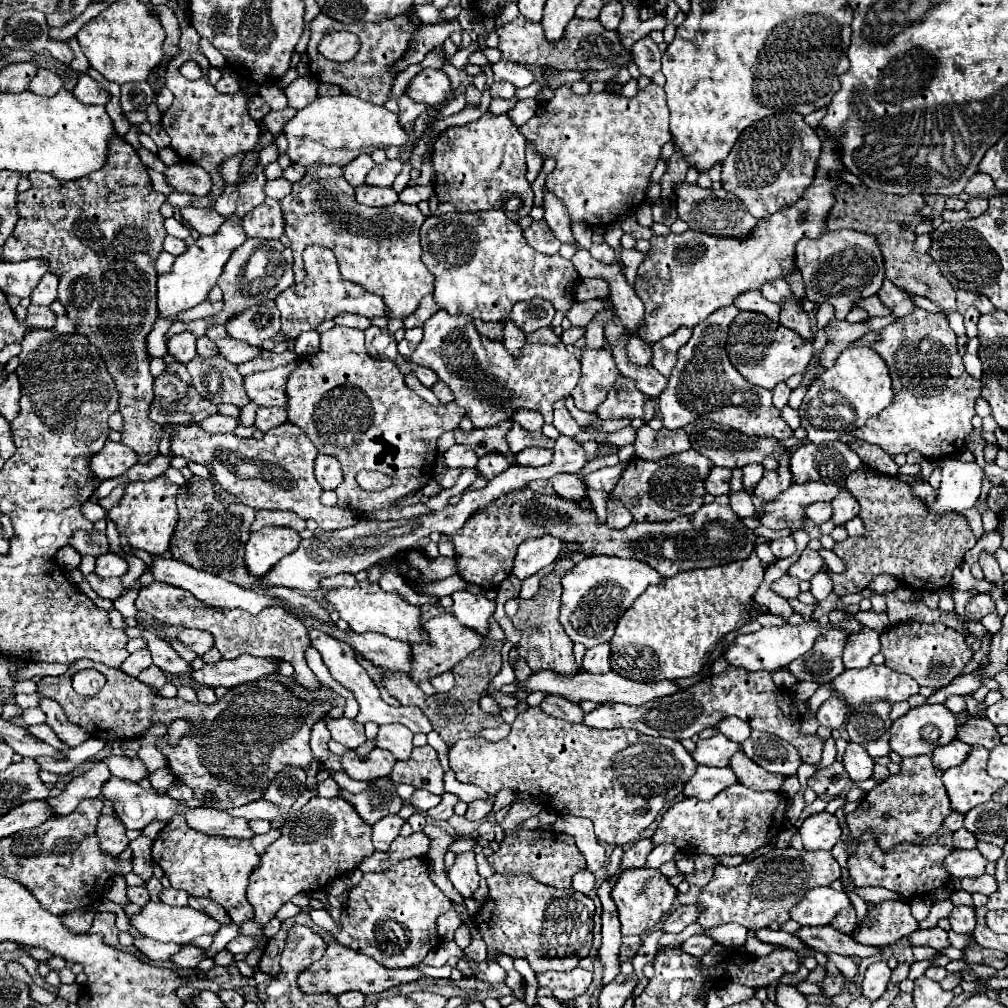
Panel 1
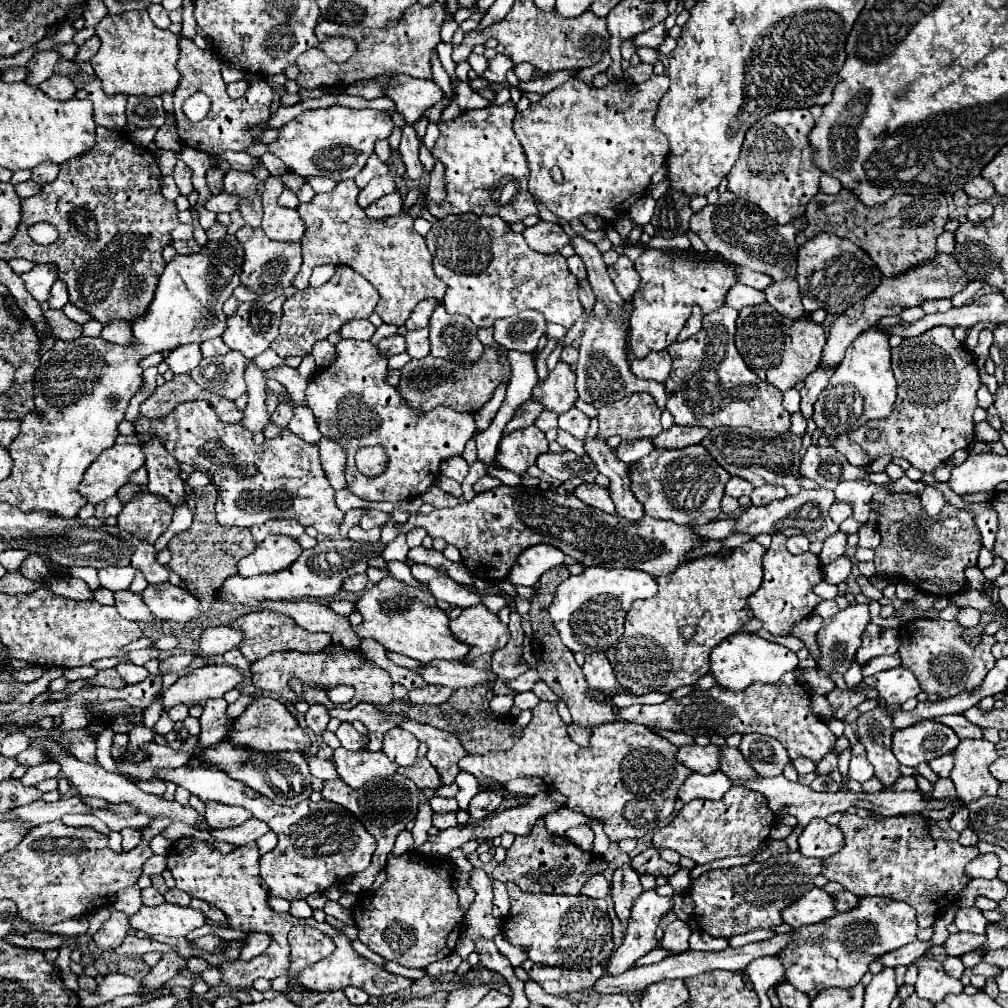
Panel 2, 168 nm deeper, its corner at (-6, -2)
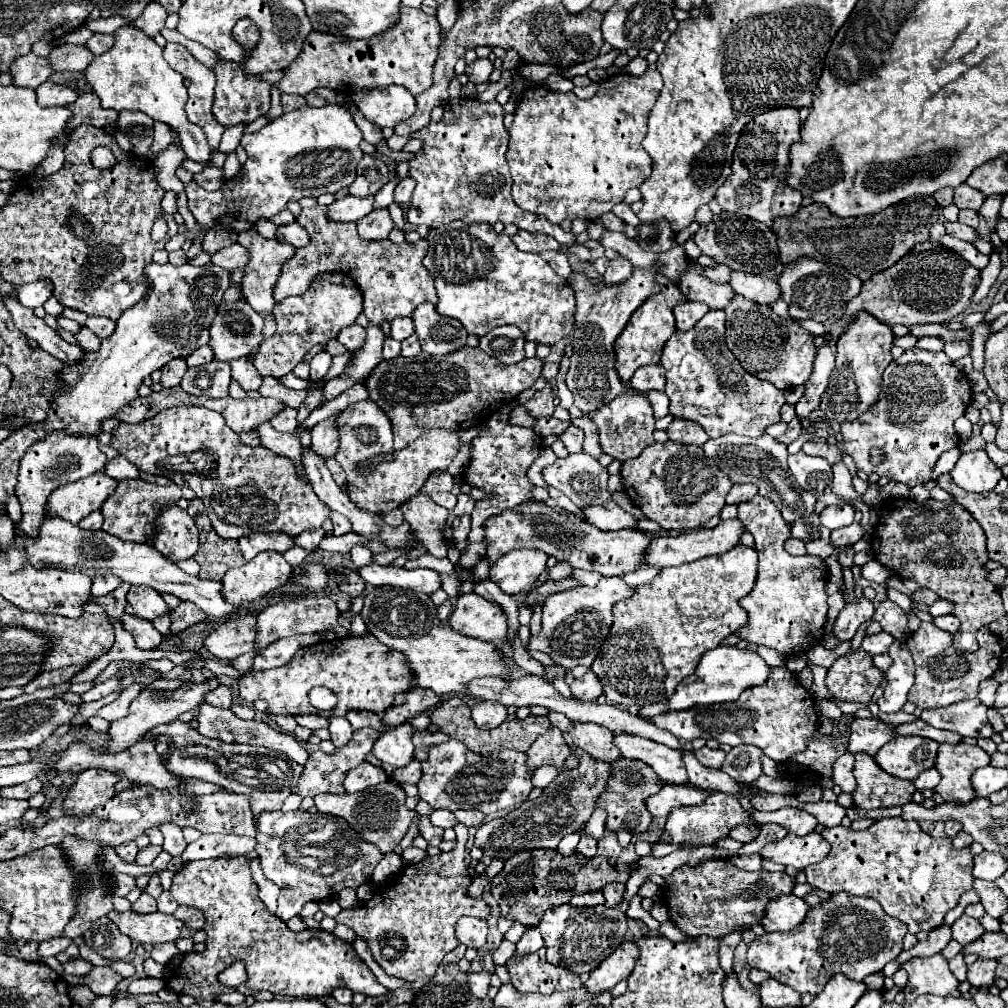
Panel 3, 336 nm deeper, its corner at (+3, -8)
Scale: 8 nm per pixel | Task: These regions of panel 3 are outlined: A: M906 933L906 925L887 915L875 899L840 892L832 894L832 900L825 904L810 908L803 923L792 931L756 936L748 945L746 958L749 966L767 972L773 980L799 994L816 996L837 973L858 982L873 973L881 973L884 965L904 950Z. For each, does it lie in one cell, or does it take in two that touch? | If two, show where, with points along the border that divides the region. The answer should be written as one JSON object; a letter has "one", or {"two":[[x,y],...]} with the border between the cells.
{"A":"one"}

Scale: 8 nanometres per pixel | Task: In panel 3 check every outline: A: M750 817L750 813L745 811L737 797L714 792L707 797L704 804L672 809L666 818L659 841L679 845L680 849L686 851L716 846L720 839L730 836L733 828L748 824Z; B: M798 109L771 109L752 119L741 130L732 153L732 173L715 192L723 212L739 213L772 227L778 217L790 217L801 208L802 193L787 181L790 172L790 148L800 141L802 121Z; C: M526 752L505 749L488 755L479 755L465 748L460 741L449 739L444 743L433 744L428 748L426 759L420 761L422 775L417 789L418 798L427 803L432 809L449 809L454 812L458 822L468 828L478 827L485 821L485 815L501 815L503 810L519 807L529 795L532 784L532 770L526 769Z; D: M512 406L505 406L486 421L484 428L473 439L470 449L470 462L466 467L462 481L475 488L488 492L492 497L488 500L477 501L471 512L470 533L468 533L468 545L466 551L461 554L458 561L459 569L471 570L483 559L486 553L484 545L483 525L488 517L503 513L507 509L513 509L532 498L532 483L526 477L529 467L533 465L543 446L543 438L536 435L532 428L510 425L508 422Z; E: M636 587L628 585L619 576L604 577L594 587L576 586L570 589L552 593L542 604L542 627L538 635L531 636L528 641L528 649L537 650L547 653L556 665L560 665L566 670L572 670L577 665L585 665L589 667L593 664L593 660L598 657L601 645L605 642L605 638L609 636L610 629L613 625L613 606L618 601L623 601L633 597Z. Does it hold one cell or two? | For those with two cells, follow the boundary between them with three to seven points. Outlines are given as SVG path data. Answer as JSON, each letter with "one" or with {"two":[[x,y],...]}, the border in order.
{"A":"one","B":"one","C":{"two":[[454,812],[457,809],[477,808],[484,815]]},"D":"one","E":"one"}

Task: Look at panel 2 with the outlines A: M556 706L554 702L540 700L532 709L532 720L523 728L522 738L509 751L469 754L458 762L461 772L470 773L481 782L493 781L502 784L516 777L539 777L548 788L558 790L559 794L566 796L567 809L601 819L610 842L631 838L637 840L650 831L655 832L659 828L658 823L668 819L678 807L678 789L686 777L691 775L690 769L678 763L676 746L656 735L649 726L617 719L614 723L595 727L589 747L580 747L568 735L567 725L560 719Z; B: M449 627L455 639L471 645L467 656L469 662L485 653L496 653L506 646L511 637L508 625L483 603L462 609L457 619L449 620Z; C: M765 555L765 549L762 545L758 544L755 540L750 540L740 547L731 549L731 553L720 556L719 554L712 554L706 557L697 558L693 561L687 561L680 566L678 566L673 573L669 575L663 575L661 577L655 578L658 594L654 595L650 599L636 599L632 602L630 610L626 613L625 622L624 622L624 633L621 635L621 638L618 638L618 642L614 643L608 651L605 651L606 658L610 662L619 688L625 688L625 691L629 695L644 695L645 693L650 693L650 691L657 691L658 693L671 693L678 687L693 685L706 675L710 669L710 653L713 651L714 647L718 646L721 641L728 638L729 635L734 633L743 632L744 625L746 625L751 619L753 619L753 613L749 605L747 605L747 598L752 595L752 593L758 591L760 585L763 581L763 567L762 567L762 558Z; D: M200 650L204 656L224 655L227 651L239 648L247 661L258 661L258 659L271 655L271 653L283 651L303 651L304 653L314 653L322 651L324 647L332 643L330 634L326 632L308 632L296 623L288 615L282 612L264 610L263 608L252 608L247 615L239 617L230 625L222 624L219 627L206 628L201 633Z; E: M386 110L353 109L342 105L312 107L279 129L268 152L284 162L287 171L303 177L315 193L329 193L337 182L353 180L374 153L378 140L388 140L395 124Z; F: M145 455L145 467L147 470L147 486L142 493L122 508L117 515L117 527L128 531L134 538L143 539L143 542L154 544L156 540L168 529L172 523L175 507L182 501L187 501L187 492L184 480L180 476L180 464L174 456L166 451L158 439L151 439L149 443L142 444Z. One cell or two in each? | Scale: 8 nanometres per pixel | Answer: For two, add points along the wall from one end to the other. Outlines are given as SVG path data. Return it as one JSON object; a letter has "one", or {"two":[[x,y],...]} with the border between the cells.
{"A":"one","B":"one","C":"one","D":{"two":[[231,623],[242,632],[243,639],[239,647]]},"E":{"two":[[306,181],[313,176],[323,175],[332,178],[336,182]]},"F":{"two":[[144,489],[152,494],[162,496],[174,507]]}}

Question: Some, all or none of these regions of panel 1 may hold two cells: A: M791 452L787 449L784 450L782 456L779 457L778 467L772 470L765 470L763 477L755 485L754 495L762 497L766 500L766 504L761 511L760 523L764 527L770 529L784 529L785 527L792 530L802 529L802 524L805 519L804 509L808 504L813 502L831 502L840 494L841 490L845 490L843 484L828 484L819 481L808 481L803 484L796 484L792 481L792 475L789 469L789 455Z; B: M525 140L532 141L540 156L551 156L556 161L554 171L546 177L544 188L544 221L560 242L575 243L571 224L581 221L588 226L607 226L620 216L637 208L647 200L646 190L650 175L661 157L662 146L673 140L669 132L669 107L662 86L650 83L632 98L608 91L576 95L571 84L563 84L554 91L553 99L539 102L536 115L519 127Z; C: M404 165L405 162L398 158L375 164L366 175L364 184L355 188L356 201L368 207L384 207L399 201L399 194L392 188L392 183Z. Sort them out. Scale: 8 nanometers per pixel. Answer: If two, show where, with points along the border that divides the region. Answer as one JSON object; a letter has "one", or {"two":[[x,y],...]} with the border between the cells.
{"A":{"two":[[793,484],[790,484],[775,498],[766,501]]},"B":{"two":[[544,188],[551,191],[564,205],[570,224]]},"C":{"two":[[364,182],[376,186],[391,186]]}}

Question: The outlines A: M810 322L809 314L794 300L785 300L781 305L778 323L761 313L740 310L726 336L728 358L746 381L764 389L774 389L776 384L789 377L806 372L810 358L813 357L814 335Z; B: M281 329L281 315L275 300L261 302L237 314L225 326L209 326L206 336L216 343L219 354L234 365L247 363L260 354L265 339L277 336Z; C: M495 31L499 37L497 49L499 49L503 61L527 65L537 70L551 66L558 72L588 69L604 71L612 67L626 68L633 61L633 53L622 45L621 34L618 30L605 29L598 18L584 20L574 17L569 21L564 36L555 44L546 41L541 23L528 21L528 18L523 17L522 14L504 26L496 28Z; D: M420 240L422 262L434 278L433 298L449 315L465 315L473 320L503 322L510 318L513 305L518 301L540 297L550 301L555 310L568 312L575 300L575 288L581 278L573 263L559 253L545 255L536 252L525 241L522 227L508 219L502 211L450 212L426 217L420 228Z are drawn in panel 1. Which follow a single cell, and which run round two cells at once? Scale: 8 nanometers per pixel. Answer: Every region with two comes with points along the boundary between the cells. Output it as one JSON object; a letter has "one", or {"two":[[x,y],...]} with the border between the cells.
{"A":{"two":[[778,322],[804,339],[812,340]]},"B":{"two":[[225,326],[226,332],[238,341],[245,341],[259,347]]},"C":"one","D":"one"}

